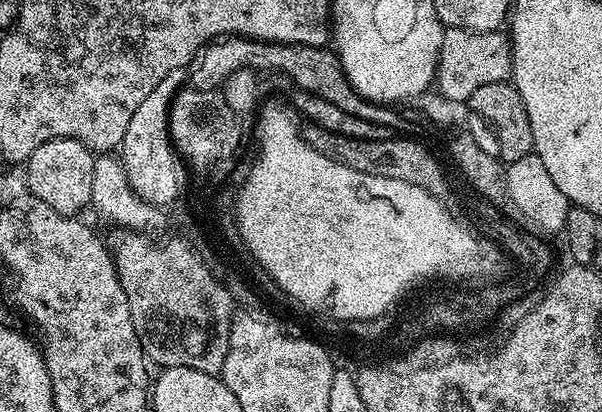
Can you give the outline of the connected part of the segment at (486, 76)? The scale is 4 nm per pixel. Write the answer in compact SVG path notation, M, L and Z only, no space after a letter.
M445 28L437 59L436 91L447 99L468 101L479 86L509 80L513 74L513 46L504 31L472 32L462 28Z

